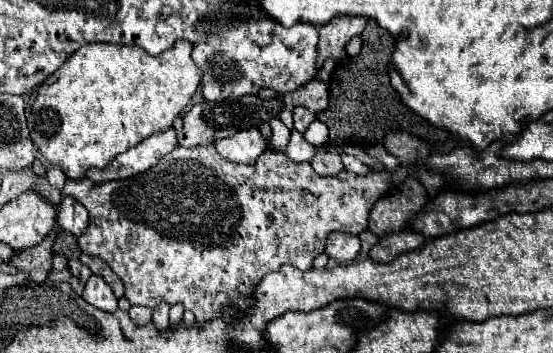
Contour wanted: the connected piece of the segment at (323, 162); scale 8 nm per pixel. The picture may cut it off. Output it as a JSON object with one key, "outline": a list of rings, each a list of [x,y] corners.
{"outline":[[[318,153],[312,161],[312,167],[318,175],[338,175],[344,169],[342,159],[336,153]]]}

